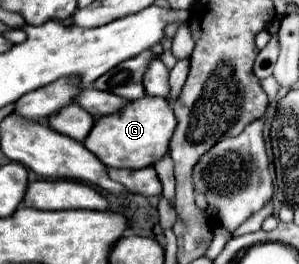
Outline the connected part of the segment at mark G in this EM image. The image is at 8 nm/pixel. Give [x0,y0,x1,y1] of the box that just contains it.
[84,97,176,169]

